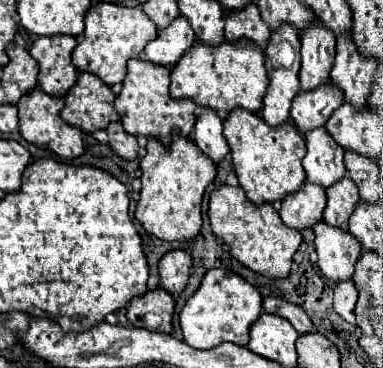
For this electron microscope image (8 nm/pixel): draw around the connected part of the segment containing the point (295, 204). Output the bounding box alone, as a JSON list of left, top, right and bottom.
[280,180,326,228]

